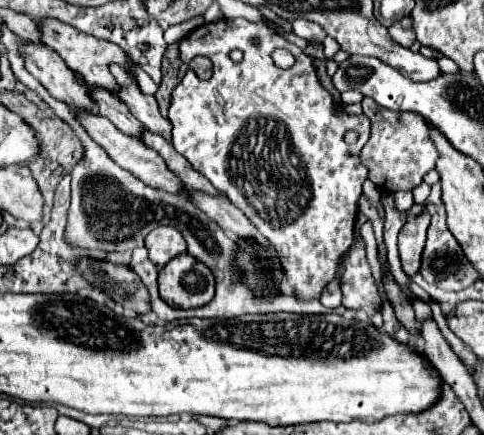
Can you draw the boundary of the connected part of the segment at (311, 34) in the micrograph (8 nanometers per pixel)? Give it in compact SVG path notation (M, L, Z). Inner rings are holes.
M293 19L293 31L295 35L307 39L307 41L317 41L321 43L325 39L325 31L321 29L321 25L313 23L313 21L307 21L307 19Z

